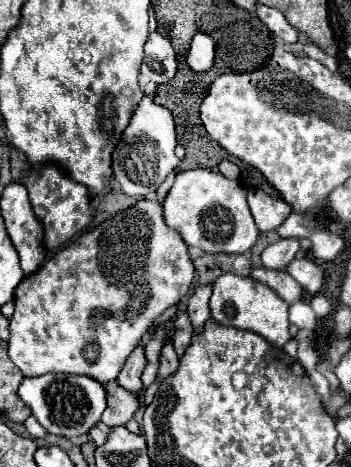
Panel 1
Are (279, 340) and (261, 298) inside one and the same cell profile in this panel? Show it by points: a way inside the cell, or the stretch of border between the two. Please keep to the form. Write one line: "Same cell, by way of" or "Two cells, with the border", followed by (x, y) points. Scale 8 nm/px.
Same cell, by way of (280, 340), (281, 325), (273, 314)

